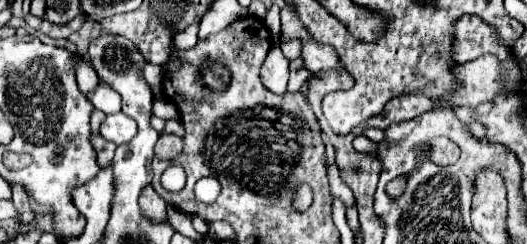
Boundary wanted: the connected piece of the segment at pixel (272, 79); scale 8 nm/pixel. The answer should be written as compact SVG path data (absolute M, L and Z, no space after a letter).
M272 36L272 48L268 50L268 56L262 64L260 78L262 84L274 92L274 94L286 94L286 84L288 84L288 60L284 58L280 50L280 40L278 36Z

